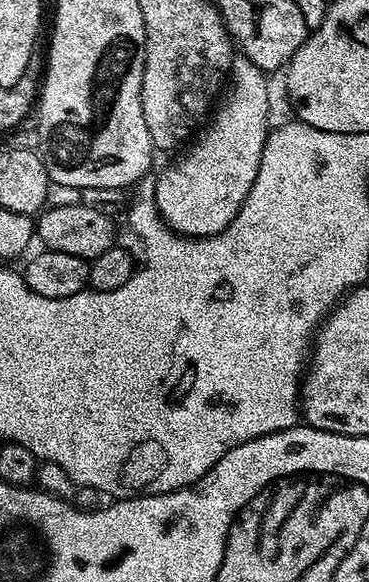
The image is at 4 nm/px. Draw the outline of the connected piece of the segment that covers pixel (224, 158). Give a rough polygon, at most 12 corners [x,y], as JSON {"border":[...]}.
{"border":[[231,61],[206,126],[157,175],[159,216],[192,239],[237,217],[261,165],[268,76]]}

